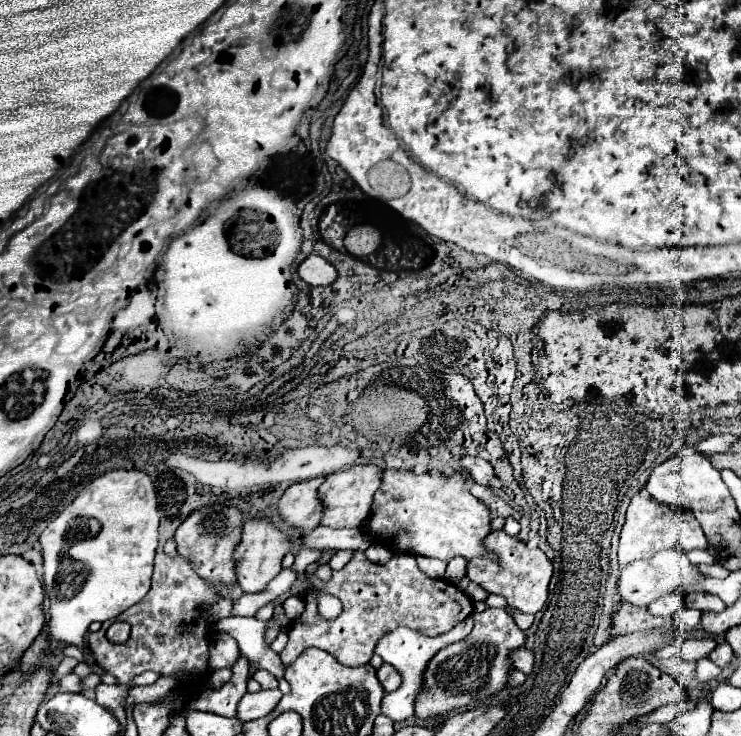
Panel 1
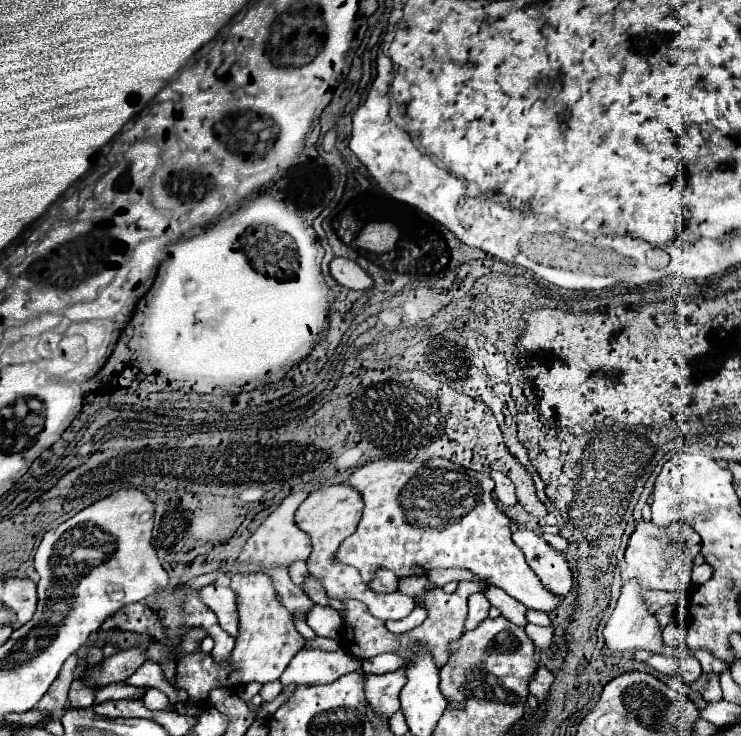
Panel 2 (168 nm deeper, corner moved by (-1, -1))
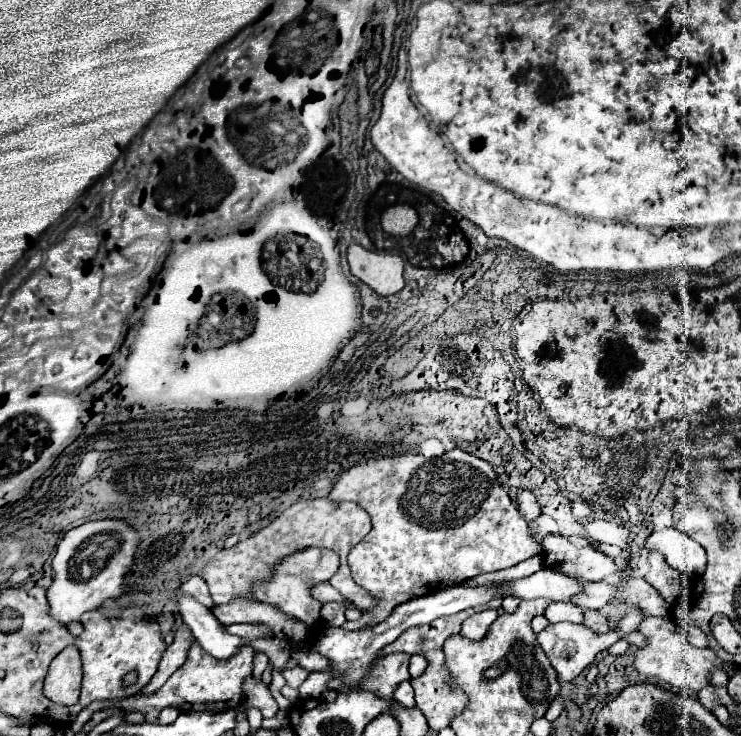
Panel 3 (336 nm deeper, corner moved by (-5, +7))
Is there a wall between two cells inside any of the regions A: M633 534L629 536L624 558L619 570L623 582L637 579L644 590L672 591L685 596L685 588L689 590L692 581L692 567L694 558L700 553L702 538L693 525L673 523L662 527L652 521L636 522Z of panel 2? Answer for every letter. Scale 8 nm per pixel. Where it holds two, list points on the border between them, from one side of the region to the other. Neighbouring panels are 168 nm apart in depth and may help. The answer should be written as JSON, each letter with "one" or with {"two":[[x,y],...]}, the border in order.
{"A":"one"}

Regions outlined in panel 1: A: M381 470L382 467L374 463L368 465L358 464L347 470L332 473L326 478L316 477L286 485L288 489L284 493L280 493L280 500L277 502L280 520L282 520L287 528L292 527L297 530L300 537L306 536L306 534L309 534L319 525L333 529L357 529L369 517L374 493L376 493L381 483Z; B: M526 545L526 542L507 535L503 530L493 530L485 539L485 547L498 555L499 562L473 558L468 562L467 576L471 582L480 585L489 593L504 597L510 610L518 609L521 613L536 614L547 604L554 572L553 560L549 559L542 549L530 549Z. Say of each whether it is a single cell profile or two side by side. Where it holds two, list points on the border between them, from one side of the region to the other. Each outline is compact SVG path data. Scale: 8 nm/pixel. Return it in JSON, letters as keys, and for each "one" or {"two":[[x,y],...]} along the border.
{"A":{"two":[[325,478],[317,489],[317,499],[321,509],[319,524]]},"B":"one"}

